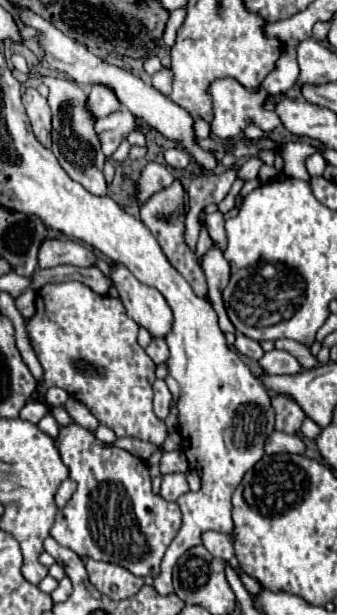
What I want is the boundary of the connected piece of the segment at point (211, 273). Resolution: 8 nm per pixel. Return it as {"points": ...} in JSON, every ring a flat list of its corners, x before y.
{"points":[[214,246,206,256,202,256,202,268,204,268,206,280,208,280,208,302,212,304,212,308,218,314,220,330,236,334,234,324,230,322,224,302,222,302,222,290,226,288,226,282,230,278,230,264,222,256,222,252]]}

